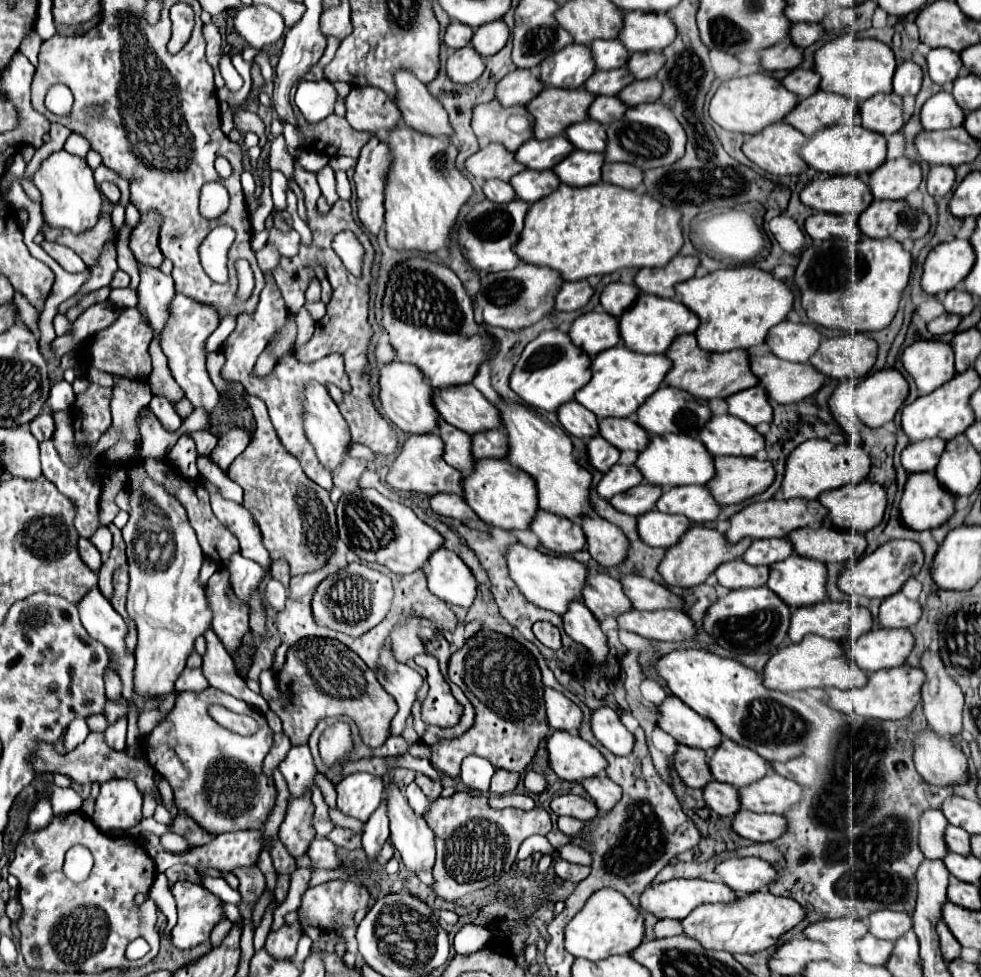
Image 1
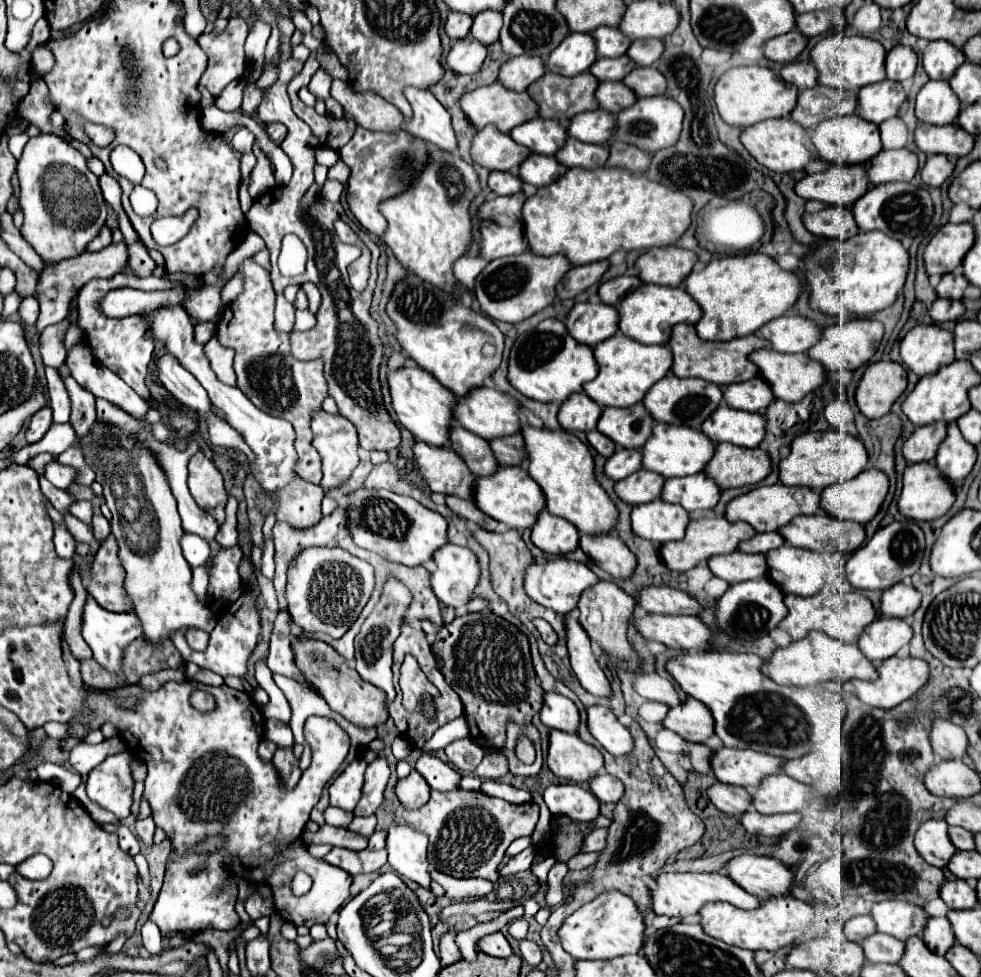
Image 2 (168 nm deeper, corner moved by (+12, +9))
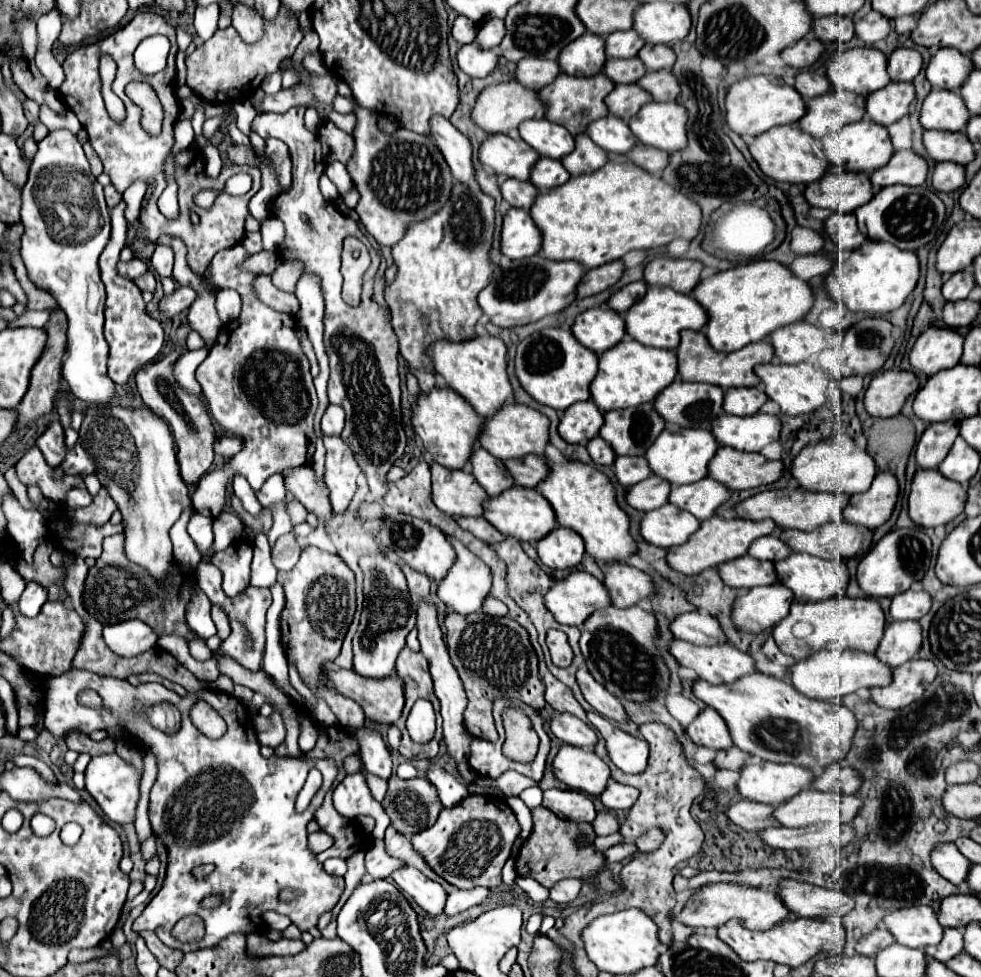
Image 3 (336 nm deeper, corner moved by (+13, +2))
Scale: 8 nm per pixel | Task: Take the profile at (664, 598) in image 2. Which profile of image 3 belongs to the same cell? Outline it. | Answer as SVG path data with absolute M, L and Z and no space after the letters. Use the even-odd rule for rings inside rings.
M684 612L672 620L670 630L676 638L690 640L692 644L720 644L726 642L726 636L720 630L718 620L708 612Z

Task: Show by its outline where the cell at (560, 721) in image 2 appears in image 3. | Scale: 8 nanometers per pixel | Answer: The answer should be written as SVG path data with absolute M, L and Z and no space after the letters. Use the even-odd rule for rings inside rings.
M554 712L550 718L550 732L562 740L564 744L572 744L572 746L580 746L584 750L592 750L592 746L596 744L598 736L596 732L584 724L582 720L578 720L576 716L568 714L568 712Z

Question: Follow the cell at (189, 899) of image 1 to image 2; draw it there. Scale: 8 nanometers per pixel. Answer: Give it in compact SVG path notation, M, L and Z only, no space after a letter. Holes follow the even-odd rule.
M167 681L157 691L143 691L143 687L137 685L123 685L117 689L87 689L83 685L85 703L83 711L77 713L69 721L69 737L83 739L85 733L91 733L99 729L103 723L113 723L123 743L127 741L127 749L133 753L133 757L141 757L147 765L147 779L145 779L145 793L143 797L149 801L153 811L153 821L157 827L161 827L171 841L173 849L167 863L167 877L161 887L161 893L155 901L155 907L149 915L149 919L159 927L161 935L173 935L181 933L183 937L193 937L195 933L203 929L221 929L229 931L237 927L237 913L235 913L235 899L237 899L237 885L239 877L235 875L233 867L235 863L241 863L245 869L261 867L265 869L263 881L271 885L273 889L273 901L275 909L281 913L285 921L291 921L293 925L305 925L311 927L314 924L324 924L331 913L335 913L345 901L349 901L351 893L351 875L339 867L329 865L323 859L315 859L309 855L301 833L305 829L305 823L309 821L309 813L313 805L319 801L321 791L325 783L333 777L333 773L339 769L343 759L349 751L347 733L339 729L331 719L311 716L304 724L304 736L312 750L311 767L303 771L303 777L295 785L295 789L285 789L279 781L279 773L273 767L271 761L263 761L257 753L257 745L261 741L261 713L257 711L251 697L243 691L231 689L227 685L211 687L205 685L205 691L209 691L215 701L217 709L211 713L199 713L191 707L189 695L193 689L199 689L201 685L195 681ZM107 695L135 695L139 699L139 705L135 711L121 709L113 703L113 697ZM207 837L223 837L227 843L223 843L221 849L213 853L195 853L195 847L205 841ZM207 865L207 871L193 875L193 867ZM297 871L305 871L313 879L313 887L303 897L295 897L289 889L291 877Z

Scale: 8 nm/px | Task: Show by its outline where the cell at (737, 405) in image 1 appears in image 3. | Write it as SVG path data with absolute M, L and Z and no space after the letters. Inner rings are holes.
M730 388L724 394L724 410L734 416L752 416L766 400L760 388Z

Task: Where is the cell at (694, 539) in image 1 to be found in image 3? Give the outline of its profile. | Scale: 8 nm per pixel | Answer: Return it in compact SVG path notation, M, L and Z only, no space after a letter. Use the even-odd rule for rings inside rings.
M712 516L710 520L702 522L698 532L694 532L690 536L690 540L678 548L668 548L666 552L666 562L670 564L670 568L676 568L676 572L680 574L698 574L710 566L718 566L722 562L740 558L746 554L748 546L760 538L760 536L768 536L774 532L774 522L772 520L764 520L764 522L750 522L750 520L740 520L740 518L732 518L732 520L720 520L718 516Z

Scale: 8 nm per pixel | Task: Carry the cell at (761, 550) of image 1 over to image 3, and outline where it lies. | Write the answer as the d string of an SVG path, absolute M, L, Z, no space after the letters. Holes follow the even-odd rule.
M768 534L752 542L752 546L748 548L748 556L754 556L756 560L776 562L776 560L784 560L786 556L790 556L790 550L776 534Z

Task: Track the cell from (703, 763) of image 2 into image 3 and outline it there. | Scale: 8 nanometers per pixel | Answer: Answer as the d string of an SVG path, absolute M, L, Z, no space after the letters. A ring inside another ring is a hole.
M736 746L728 748L728 750L718 750L716 752L716 758L714 758L714 766L718 770L738 770L744 760L748 758L748 754L740 752Z

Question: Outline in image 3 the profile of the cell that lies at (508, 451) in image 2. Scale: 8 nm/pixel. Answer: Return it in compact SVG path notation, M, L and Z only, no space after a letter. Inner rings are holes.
M526 454L524 458L512 458L512 460L506 460L504 464L508 472L512 474L514 482L524 488L536 488L536 484L544 480L548 472L544 456L538 456L538 454Z

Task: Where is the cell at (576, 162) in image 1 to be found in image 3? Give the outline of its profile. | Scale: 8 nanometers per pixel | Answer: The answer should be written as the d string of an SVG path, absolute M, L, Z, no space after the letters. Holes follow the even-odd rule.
M586 134L576 136L576 148L562 158L564 168L572 174L578 176L582 172L594 172L598 168L602 168L608 162L606 152L602 148L598 148Z

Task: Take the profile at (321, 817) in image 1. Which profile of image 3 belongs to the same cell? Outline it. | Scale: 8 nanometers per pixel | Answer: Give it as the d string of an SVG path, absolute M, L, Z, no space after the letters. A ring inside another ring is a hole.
M322 804L316 810L316 822L320 824L320 828L324 832L328 832L334 838L334 846L326 851L316 854L316 859L323 863L328 858L341 857L348 859L354 852L362 850L366 846L366 838L360 830L360 826L356 824L356 820L346 820L342 818L332 804Z

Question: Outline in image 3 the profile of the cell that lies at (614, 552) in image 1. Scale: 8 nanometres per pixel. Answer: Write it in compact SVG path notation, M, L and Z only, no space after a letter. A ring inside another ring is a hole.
M608 562L604 572L604 586L610 594L612 606L628 608L654 594L650 576L642 570L628 566L626 562Z

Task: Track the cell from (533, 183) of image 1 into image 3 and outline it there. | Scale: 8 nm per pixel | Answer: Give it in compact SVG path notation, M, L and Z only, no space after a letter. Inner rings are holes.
M540 158L530 174L530 182L540 190L546 192L550 188L556 188L560 184L564 184L570 178L570 174L566 172L566 168L562 166L560 160L552 160L552 158Z

